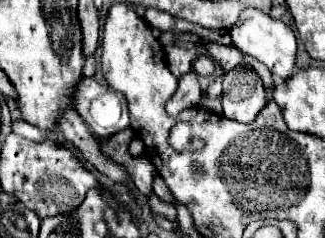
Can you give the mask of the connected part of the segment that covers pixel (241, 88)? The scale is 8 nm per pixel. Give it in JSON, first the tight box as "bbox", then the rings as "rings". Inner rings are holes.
{"bbox":[223,67,267,123],"rings":[[[247,67],[231,69],[223,81],[223,115],[239,123],[251,123],[267,105],[261,77]]]}

